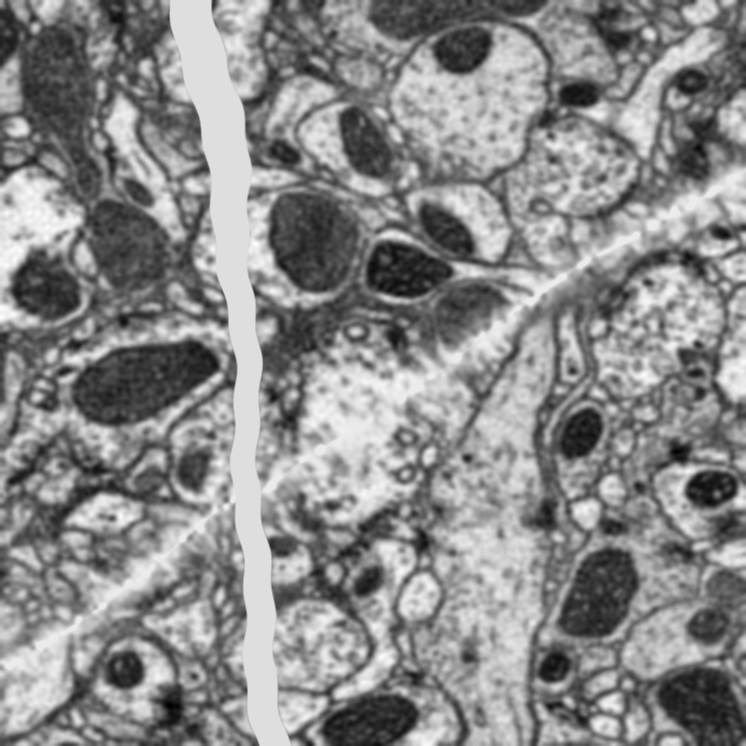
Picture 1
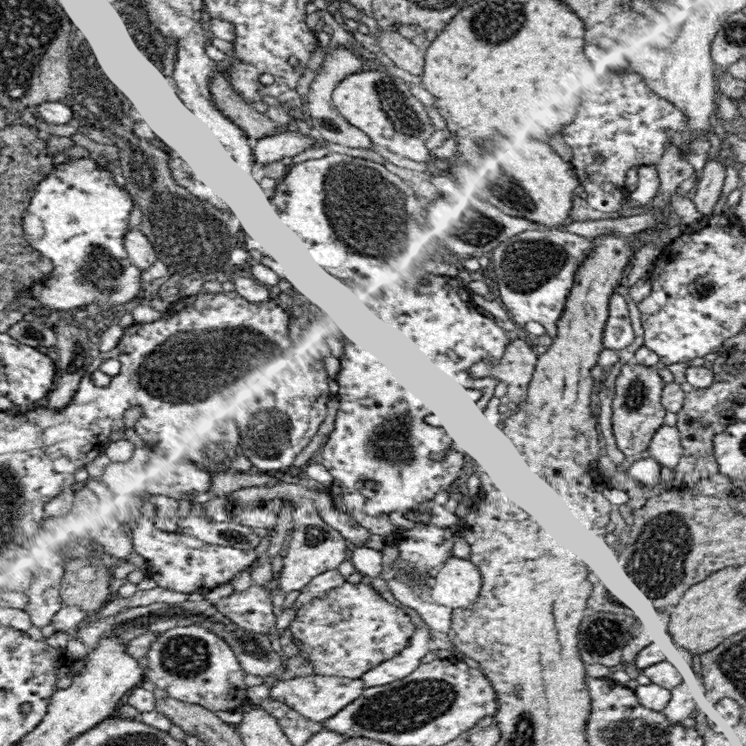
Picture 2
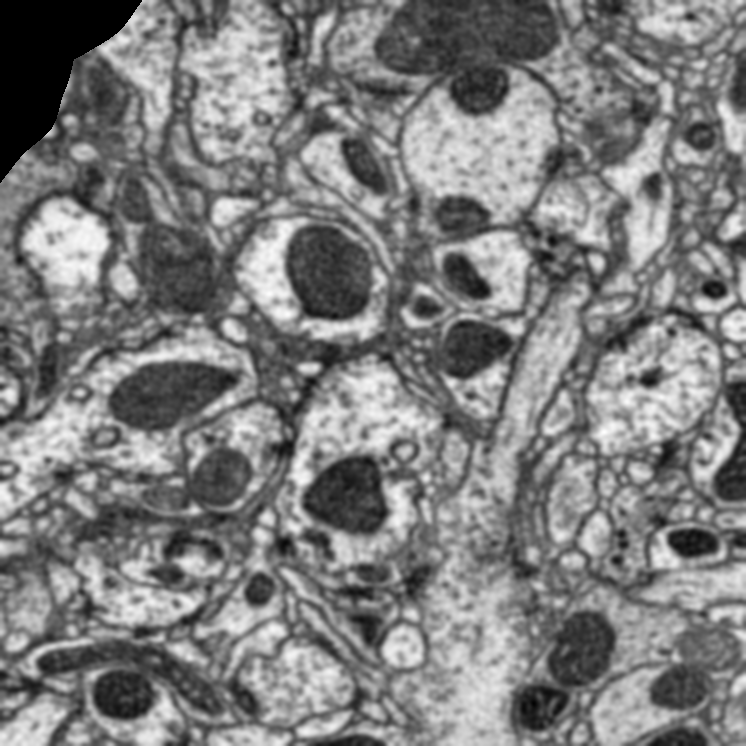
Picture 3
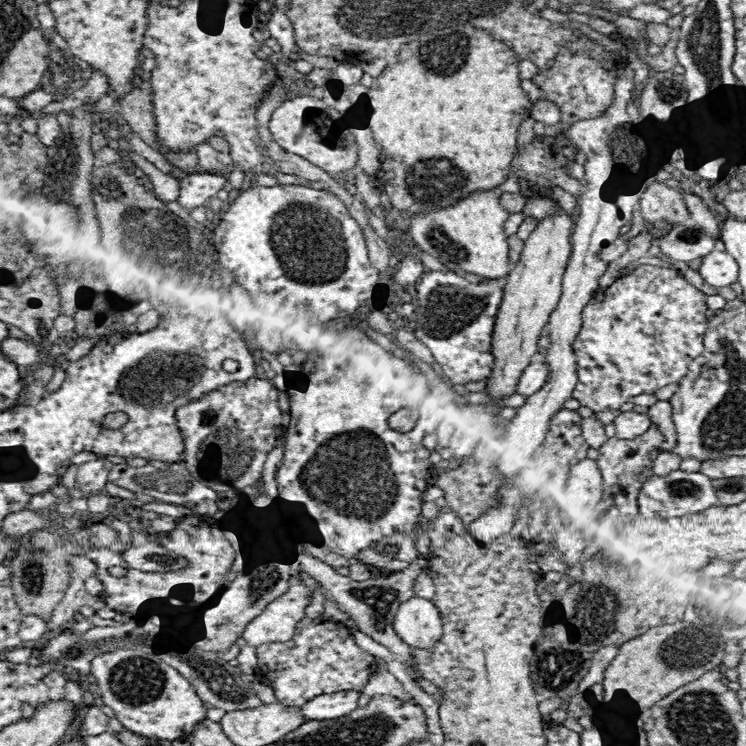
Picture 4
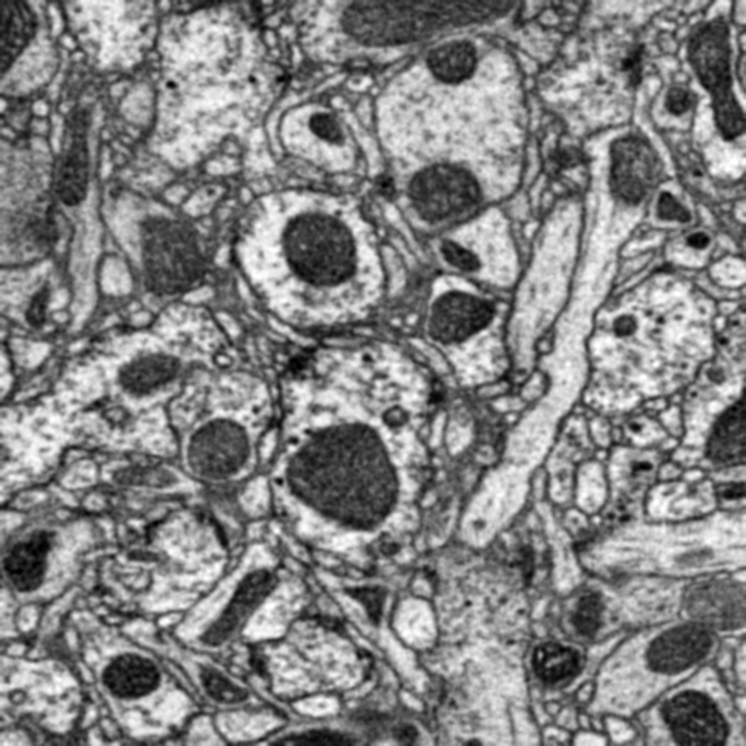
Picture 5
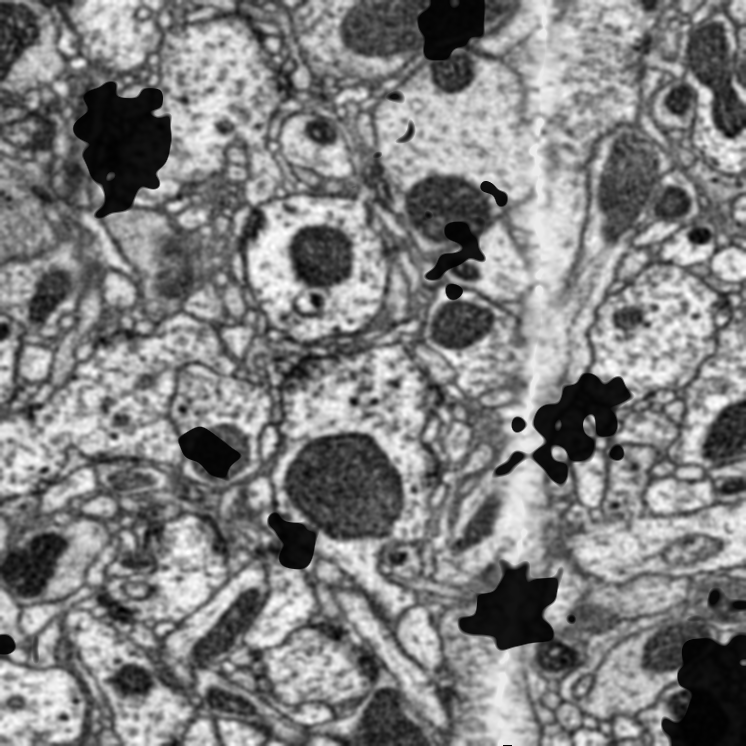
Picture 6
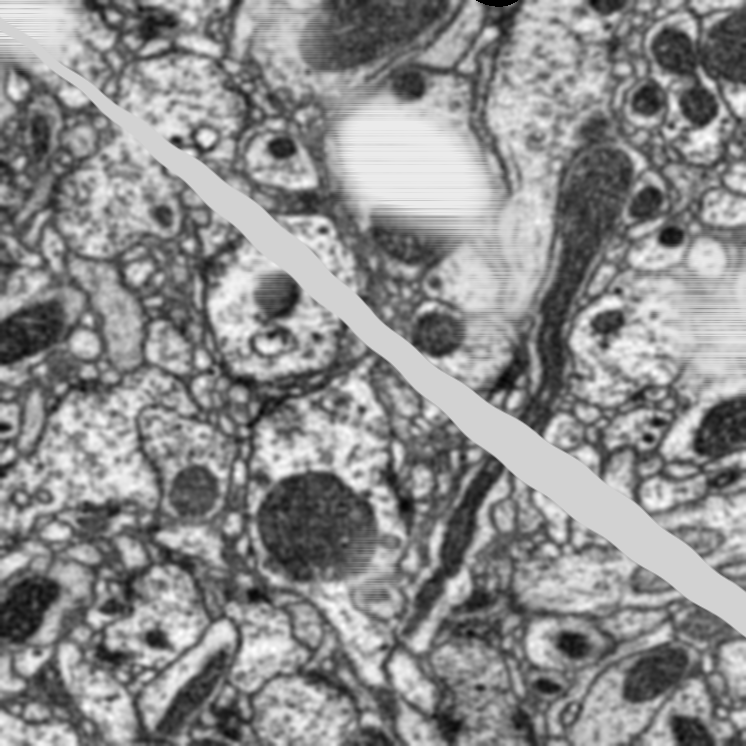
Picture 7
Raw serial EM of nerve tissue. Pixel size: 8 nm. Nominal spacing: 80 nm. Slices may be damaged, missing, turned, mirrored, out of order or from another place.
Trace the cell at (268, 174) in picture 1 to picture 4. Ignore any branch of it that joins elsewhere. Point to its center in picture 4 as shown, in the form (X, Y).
(195, 188)

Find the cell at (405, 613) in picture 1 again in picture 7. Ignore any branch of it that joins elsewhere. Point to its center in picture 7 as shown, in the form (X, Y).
(402, 671)

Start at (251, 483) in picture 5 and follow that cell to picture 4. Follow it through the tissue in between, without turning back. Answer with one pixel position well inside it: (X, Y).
(217, 625)

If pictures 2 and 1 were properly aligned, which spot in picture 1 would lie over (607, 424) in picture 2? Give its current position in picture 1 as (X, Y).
(552, 465)

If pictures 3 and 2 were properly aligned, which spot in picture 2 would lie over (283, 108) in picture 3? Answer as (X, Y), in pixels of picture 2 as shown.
(312, 50)

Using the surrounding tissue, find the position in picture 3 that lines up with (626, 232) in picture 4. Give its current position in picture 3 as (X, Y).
(650, 282)

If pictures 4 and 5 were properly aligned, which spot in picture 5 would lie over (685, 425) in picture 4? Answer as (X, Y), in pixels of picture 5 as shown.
(692, 429)

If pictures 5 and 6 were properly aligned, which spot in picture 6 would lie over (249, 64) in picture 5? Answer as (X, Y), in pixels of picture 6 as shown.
(249, 71)

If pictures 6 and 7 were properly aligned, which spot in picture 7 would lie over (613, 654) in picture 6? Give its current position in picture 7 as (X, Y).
(599, 681)

